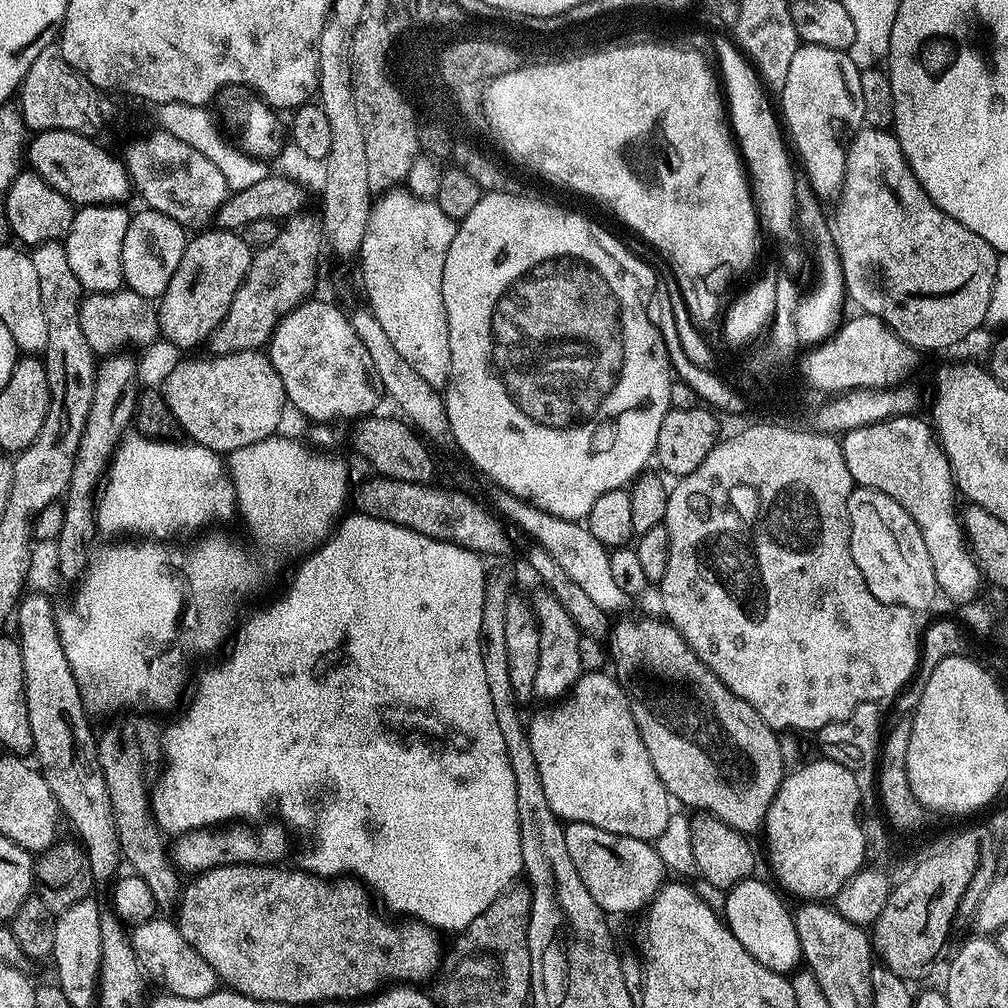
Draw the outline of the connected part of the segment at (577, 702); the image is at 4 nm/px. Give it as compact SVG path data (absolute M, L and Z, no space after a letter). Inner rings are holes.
M604 670L584 672L571 692L544 706L532 721L527 721L526 731L534 762L538 764L538 778L542 780L542 790L546 790L550 810L561 821L586 822L610 834L655 842L669 829L670 794L662 786L650 754L646 754L625 689L615 675L606 673Z

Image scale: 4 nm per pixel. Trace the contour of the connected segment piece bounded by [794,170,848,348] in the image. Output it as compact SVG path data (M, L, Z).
M803 170L797 171L795 178L795 198L799 223L807 230L810 229L816 244L818 256L818 282L816 288L799 301L799 307L804 312L804 323L799 325L800 338L805 347L815 347L828 339L838 329L843 321L844 304L847 303L845 290L845 274L842 270L841 256L838 254L835 231L822 210L823 203L810 185L809 175Z

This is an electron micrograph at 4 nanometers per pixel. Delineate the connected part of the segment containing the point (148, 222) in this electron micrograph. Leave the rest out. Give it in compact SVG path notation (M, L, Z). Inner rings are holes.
M147 206L131 217L126 226L126 238L122 238L122 270L127 291L137 292L145 300L152 302L164 295L166 286L170 286L170 278L174 278L174 270L178 270L178 262L182 262L182 254L190 239L185 225L174 218L166 218L158 210Z

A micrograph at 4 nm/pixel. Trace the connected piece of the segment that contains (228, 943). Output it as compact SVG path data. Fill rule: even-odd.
M227 864L224 868L212 868L209 872L201 872L195 878L187 881L183 889L180 906L178 909L178 927L182 938L202 954L206 962L216 972L221 981L224 980L229 989L240 992L255 1000L269 1000L270 1002L282 1002L285 1006L292 1004L312 1004L315 1000L349 1000L355 1002L365 998L371 998L385 986L420 986L423 980L431 981L440 971L442 963L442 950L440 952L440 940L437 929L421 924L419 920L408 918L405 924L387 924L378 913L372 909L372 900L369 889L356 878L328 879L307 870L295 872L292 868L280 868L284 866L253 866L251 864Z

